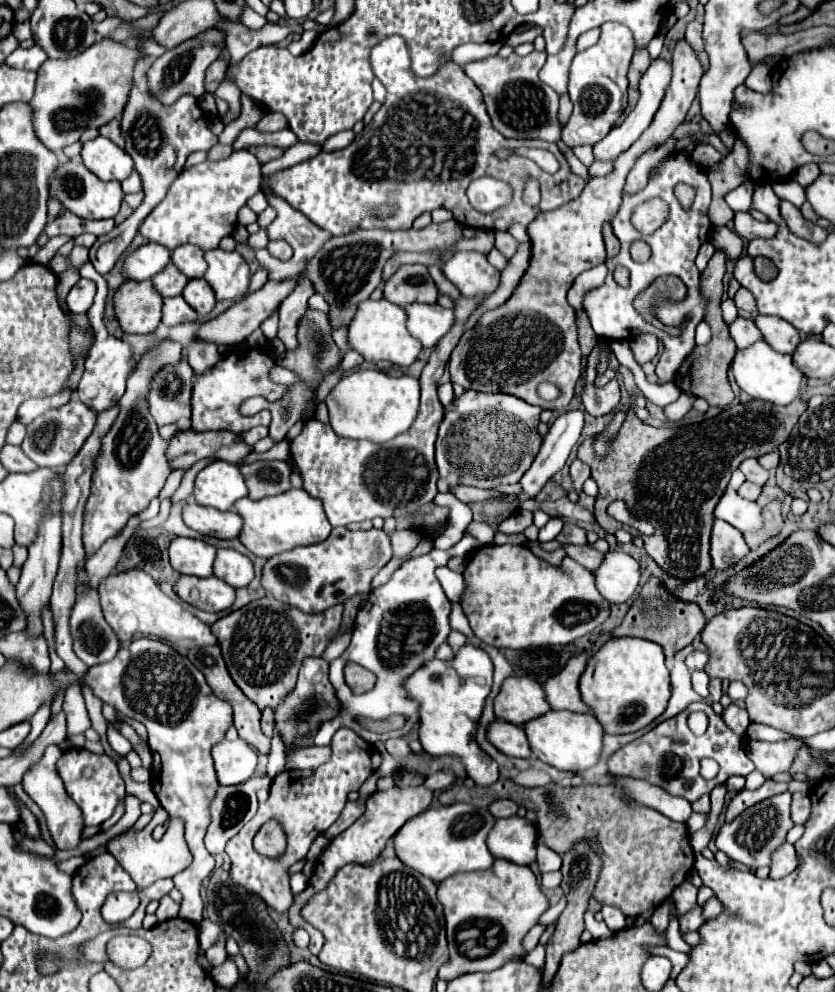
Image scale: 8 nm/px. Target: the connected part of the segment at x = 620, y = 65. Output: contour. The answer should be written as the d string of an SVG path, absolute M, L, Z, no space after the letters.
M604 23L602 35L596 45L586 51L576 53L570 67L570 99L574 103L574 113L566 127L562 129L562 141L568 147L598 143L608 135L614 123L620 118L627 101L628 65L634 53L634 37L630 29L622 23Z

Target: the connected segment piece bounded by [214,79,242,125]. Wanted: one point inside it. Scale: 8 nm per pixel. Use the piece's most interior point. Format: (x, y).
(229, 91)

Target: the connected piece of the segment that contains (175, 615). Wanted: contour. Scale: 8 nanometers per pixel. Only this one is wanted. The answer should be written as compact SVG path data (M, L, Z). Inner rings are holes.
M122 571L122 573L108 575L98 585L98 591L100 591L100 605L104 611L104 617L108 625L116 631L122 643L130 641L136 633L158 637L170 643L178 643L186 649L190 649L192 643L198 647L216 643L216 637L212 635L210 627L202 623L198 617L190 615L186 609L178 607L174 599L166 597L160 591L158 583L144 571Z

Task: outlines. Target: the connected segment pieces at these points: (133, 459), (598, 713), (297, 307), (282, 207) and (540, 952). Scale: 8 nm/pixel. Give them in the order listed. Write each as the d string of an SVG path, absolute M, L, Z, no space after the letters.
M160 341L156 347L148 349L136 363L136 369L128 377L126 393L118 401L118 417L114 419L110 431L102 437L102 447L94 463L90 497L84 511L84 549L90 557L108 537L114 537L130 519L130 515L140 513L148 503L160 493L168 475L172 473L170 461L166 457L168 443L158 435L158 425L154 423L148 407L146 395L150 393L150 379L158 375L164 365L180 363L184 359L184 345L176 341Z
M614 637L608 639L586 663L586 671L580 675L582 701L592 709L594 717L602 723L604 733L634 733L650 725L660 717L670 699L670 673L664 665L662 647L638 637Z
M302 275L302 279L298 279L292 295L288 295L280 305L280 339L286 345L287 350L295 349L298 345L296 339L298 321L300 321L302 313L306 311L308 299L314 293L316 293L314 285L310 283L310 279L306 279Z
M270 195L270 197L268 197L268 203L278 211L278 217L266 227L268 239L270 239L270 241L284 239L284 241L288 241L288 243L292 245L292 249L294 249L294 257L292 257L290 261L280 263L278 269L266 269L266 271L268 271L268 279L278 279L278 281L282 281L282 279L292 279L292 277L296 277L296 275L306 267L306 263L318 253L318 249L322 249L322 245L326 243L326 239L332 239L332 237L328 235L328 231L322 231L318 225L314 225L314 223L312 223L308 217L304 217L300 211L292 209L284 199L278 199L278 197Z
M536 945L536 949L534 951L530 951L528 955L526 955L526 963L530 963L532 967L542 967L544 965L544 945Z

